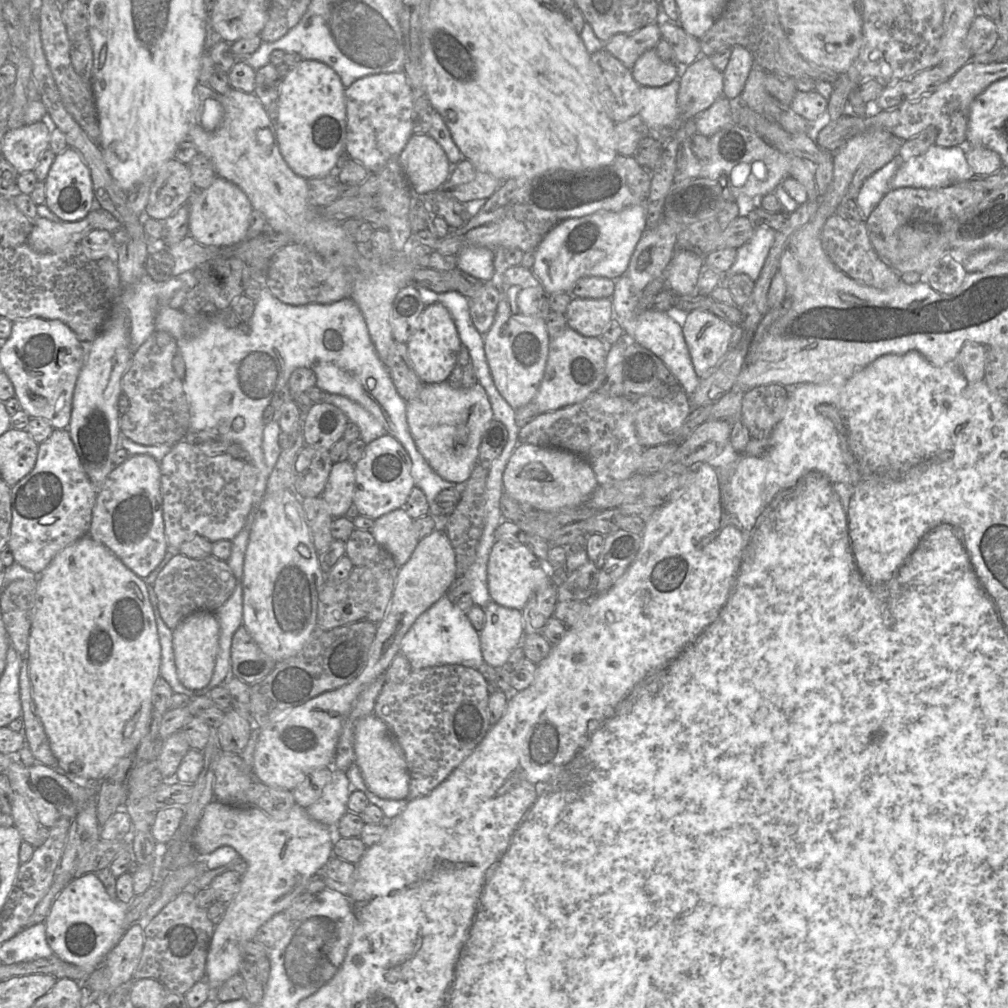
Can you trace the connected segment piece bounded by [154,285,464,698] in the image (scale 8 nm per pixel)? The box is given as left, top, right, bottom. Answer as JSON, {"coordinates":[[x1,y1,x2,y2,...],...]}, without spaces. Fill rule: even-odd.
{"coordinates":[[263,285,260,298,255,303,254,314,248,322,242,323,238,328,228,328,218,321,210,321,207,328,199,336,175,340,178,350,185,361,183,389,190,409,190,431,216,429,225,440,241,445,248,453,249,462,253,465,256,472,252,509,248,514,244,528,231,541,231,554,226,561,236,578,236,587,228,600,215,611,220,625,219,649,213,675,206,687,190,690,179,681,173,651,172,630,163,621,158,606,154,605,157,611,158,623,156,623,156,626,161,648,160,676,167,681,174,693,184,694,191,698,209,695,210,690,222,685,227,674,231,672,232,637,236,630,243,625,243,569,245,553,254,518,258,512,260,502,265,496,267,480,282,450,278,442,281,432,279,423,276,420,271,420,265,425,263,412,270,404,272,397,285,386,288,386,290,375,296,368,305,367,313,370,317,377,316,386,318,388,326,393,345,396,361,405,382,424,387,434,395,437,403,445,412,460,412,476,415,486,423,491,428,501,429,515,432,517,442,515,442,508,436,503,436,497,442,490,454,488,459,490,461,494,464,483,448,482,441,478,429,466,417,449,407,422,407,402,397,392,386,366,380,360,370,338,363,314,352,298,344,298,329,304,290,305,280,301,271,293,268,287],[236,417,242,417,245,422,244,427,239,431,233,431,232,429,232,423]]}

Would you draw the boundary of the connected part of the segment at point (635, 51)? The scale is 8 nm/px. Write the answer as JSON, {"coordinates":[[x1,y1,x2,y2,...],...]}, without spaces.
{"coordinates":[[655,22,634,32,613,35,605,42,604,50,631,70,637,59,647,50,655,48,660,39,659,26]]}

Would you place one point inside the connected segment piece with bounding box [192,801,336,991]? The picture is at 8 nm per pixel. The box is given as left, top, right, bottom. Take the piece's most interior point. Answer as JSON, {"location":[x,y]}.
{"location":[281,855]}

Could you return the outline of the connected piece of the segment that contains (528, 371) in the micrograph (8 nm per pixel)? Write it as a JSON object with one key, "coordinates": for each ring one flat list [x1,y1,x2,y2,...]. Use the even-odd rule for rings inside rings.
{"coordinates":[[500,292,494,322,484,335,484,350,497,390,515,410,534,400,544,376,550,340,544,319,534,318,531,324,520,323]]}

